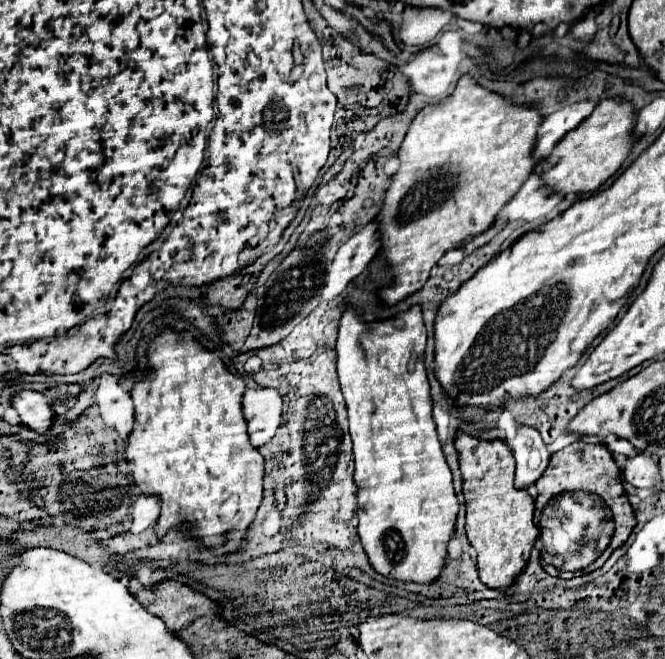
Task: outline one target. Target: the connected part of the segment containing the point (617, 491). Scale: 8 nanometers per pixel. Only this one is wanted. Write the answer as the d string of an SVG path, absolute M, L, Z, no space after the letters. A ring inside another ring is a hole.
M574 442L568 448L552 454L548 466L546 466L546 474L542 474L542 478L538 478L536 482L536 494L553 494L555 496L562 494L562 490L594 490L594 494L602 494L602 498L606 498L606 502L610 502L610 510L614 510L614 538L610 540L610 550L606 550L606 554L602 556L610 556L618 546L622 546L626 542L626 538L630 536L632 528L636 526L636 518L632 514L632 506L626 498L622 480L620 480L620 468L614 464L610 450L606 448L606 444L586 444L586 442Z

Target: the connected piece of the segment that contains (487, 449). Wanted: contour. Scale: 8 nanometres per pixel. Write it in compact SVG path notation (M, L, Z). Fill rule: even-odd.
M458 430L454 448L460 456L466 498L466 534L478 550L478 576L488 588L504 590L524 570L540 532L534 524L534 498L528 490L514 486L514 456L504 440L482 442Z

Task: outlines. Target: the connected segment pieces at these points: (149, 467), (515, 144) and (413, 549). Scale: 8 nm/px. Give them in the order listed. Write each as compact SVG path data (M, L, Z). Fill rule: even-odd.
M170 326L150 340L146 358L150 368L132 386L134 430L126 440L124 454L140 492L156 494L160 498L162 514L156 524L156 534L164 536L172 526L186 522L202 544L218 548L218 554L232 552L240 548L246 528L254 520L262 500L264 458L248 440L246 420L240 404L246 384L240 376L226 368L216 352L206 350L190 332L176 332ZM232 496L238 498L236 514L234 520L224 522L220 518L220 508ZM228 532L232 532L232 538L224 540L224 534Z
M464 74L458 80L448 100L428 104L416 114L398 150L400 168L392 176L392 184L384 196L384 206L378 214L382 248L394 270L394 284L382 290L382 300L386 304L392 306L420 290L428 280L430 268L442 258L444 252L460 248L460 244L472 240L494 224L502 206L512 200L534 170L536 130L542 120L544 118L536 106L512 104L502 94L480 86L470 74Z
M348 304L340 318L336 340L338 380L348 406L356 470L364 472L358 486L358 534L376 572L396 580L420 584L428 584L438 578L446 558L446 544L460 508L452 488L452 472L442 454L442 444L432 418L424 348L426 328L422 308L418 304L396 314L394 318L374 320L372 324L364 322L362 316Z

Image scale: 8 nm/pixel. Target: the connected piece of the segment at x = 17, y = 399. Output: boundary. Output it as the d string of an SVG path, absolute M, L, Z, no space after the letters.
M20 390L12 398L12 406L20 414L22 424L26 424L28 428L32 428L32 430L36 430L40 434L50 428L54 410L40 392Z

